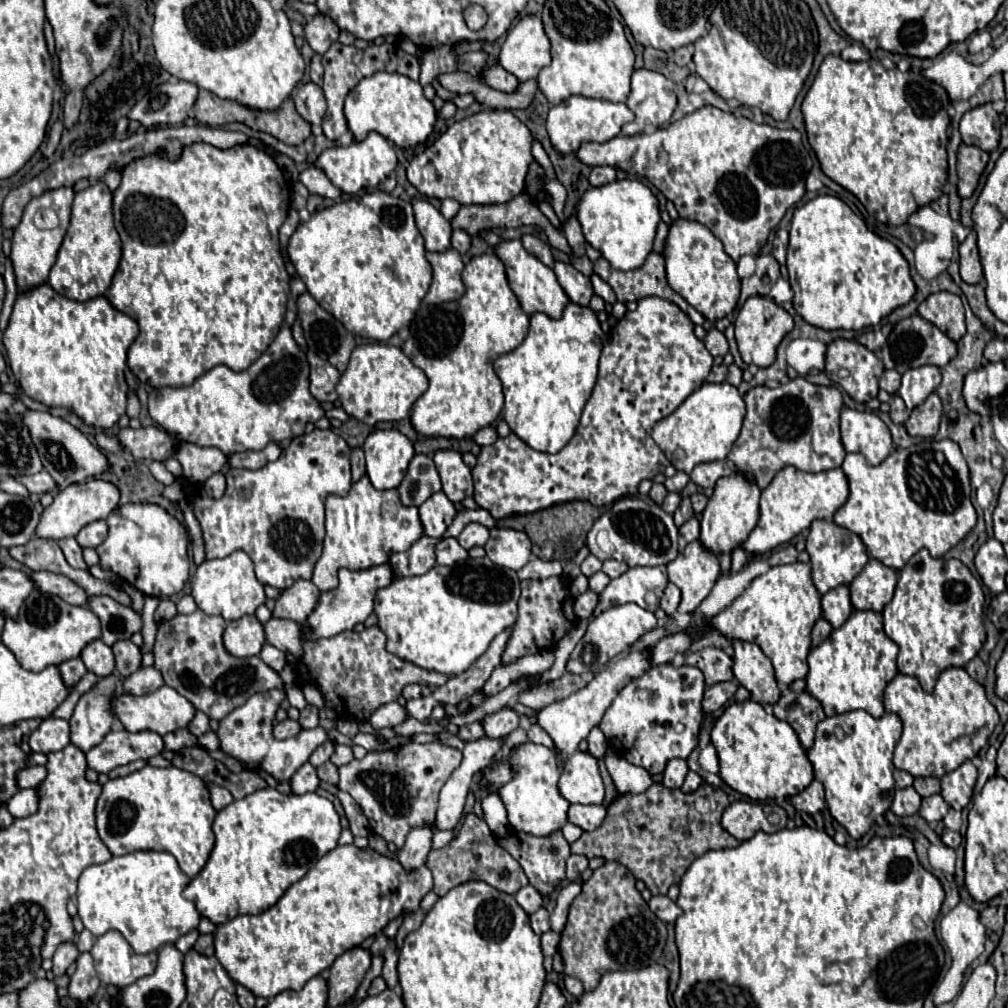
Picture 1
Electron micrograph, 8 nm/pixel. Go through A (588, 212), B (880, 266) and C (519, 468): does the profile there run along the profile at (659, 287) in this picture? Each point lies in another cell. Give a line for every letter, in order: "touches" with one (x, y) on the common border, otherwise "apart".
A: touches (625, 270)
B: apart
C: touches (672, 303)

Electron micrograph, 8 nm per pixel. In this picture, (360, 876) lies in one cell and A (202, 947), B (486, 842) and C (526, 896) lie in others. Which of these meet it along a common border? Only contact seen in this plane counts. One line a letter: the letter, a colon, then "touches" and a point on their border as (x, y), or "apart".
A: touches (213, 944)
B: touches (432, 876)
C: apart

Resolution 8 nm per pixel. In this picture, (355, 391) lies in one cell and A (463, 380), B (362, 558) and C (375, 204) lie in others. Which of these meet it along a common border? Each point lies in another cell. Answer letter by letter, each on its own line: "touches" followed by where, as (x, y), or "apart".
A: touches (422, 371)
B: apart
C: touches (377, 340)

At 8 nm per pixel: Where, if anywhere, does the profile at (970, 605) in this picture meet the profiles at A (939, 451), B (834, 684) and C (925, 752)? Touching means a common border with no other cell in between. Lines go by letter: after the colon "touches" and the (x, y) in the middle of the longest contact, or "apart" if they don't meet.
A: touches (916, 553)
B: touches (892, 641)
C: touches (935, 681)

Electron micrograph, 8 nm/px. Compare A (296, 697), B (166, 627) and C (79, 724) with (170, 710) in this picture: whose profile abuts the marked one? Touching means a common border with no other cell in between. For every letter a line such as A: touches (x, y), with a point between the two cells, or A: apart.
A: apart
B: touches (181, 695)
C: touches (109, 708)

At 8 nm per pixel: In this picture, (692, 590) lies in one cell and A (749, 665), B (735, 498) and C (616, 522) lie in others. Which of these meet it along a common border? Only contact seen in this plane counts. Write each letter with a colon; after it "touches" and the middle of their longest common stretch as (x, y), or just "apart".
A: apart
B: touches (705, 549)
C: touches (673, 559)

